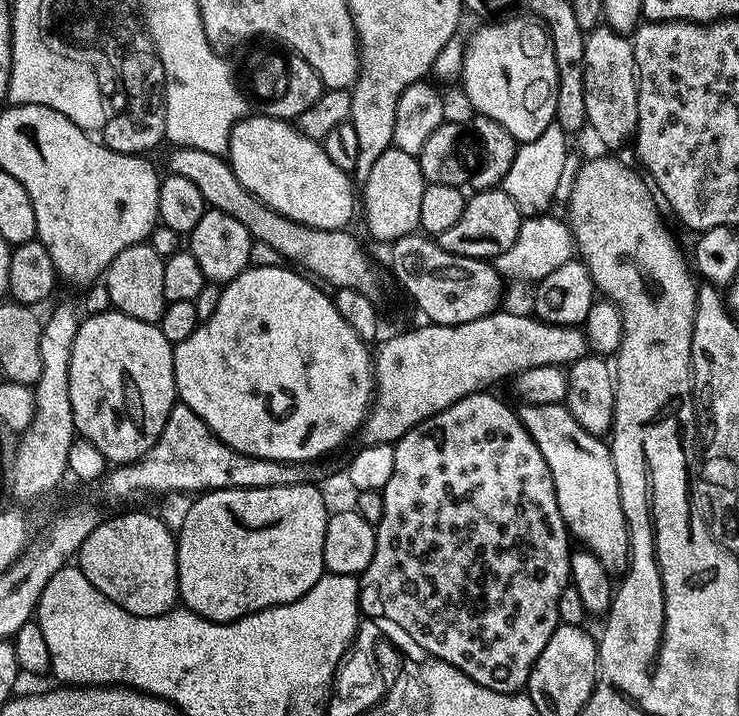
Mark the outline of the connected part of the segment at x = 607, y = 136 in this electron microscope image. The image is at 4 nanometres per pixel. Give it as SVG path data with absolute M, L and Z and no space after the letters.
M607 25L594 28L584 44L587 125L608 148L620 148L635 135L638 118L637 79L631 41Z

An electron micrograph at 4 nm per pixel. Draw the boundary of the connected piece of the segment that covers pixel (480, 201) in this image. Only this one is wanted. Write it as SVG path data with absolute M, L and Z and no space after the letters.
M503 187L482 188L471 193L464 202L462 218L450 226L438 238L438 243L444 251L455 256L469 256L475 260L488 260L495 258L504 251L510 250L518 236L522 213L504 192Z

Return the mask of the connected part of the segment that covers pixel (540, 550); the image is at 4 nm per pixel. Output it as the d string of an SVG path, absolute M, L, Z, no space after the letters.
M481 390L470 396L463 396L454 402L445 412L423 420L416 428L412 428L394 445L394 474L390 474L390 482L382 489L384 509L379 524L375 525L376 545L374 558L370 566L362 573L360 585L360 610L365 617L378 618L385 613L390 619L397 620L402 630L422 646L429 656L437 656L442 662L462 670L474 682L495 692L519 693L530 678L530 670L542 654L546 642L550 642L550 634L554 634L556 625L560 623L558 614L558 598L562 598L562 590L569 587L570 573L570 533L558 510L558 498L554 490L554 482L550 474L550 466L546 466L546 458L542 458L542 450L530 438L519 415L511 412L496 396L487 396Z

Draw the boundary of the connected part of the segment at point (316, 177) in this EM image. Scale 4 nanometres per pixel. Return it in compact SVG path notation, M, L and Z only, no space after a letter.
M263 114L247 116L237 119L232 127L226 153L226 159L241 186L252 192L261 203L267 204L294 223L312 228L347 229L348 219L352 216L352 188L354 189L349 173L338 170L338 166L334 166L334 162L330 162L330 158L324 153L323 147L317 141L302 135L295 123L275 120L272 116Z

